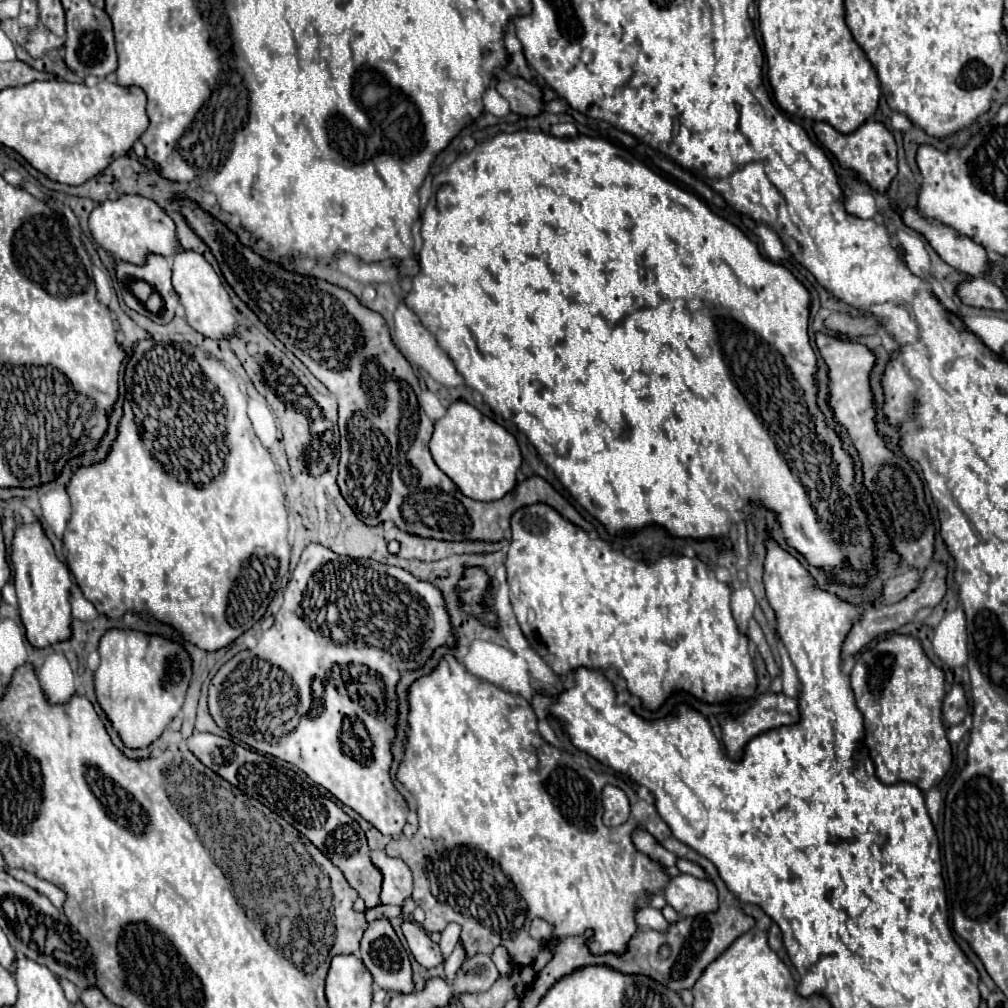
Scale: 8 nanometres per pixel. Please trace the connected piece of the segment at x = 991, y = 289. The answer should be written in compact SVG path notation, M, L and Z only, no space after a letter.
M974 277L960 283L956 289L956 295L968 307L982 307L982 309L994 309L994 311L1006 309L1006 299L1002 291L994 283L986 281L984 277Z

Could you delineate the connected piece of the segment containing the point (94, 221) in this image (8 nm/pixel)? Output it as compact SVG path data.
M122 195L116 201L100 203L90 215L90 233L100 247L132 265L144 265L144 257L148 257L148 253L170 257L180 249L172 217L158 207L156 201L140 195Z

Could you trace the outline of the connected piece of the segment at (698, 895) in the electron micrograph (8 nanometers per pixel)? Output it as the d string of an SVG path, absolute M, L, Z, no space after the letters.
M692 875L674 877L664 891L664 899L682 917L700 913L714 913L718 909L718 891L712 881L696 879Z

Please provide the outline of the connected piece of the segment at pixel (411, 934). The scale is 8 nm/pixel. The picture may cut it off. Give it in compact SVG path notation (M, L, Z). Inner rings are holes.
M412 897L404 899L404 903L402 903L402 933L408 941L408 947L414 955L414 959L422 967L436 967L444 961L442 953L440 953L440 947L436 943L432 943L430 935L412 921L412 911L414 909L416 909L414 899Z

